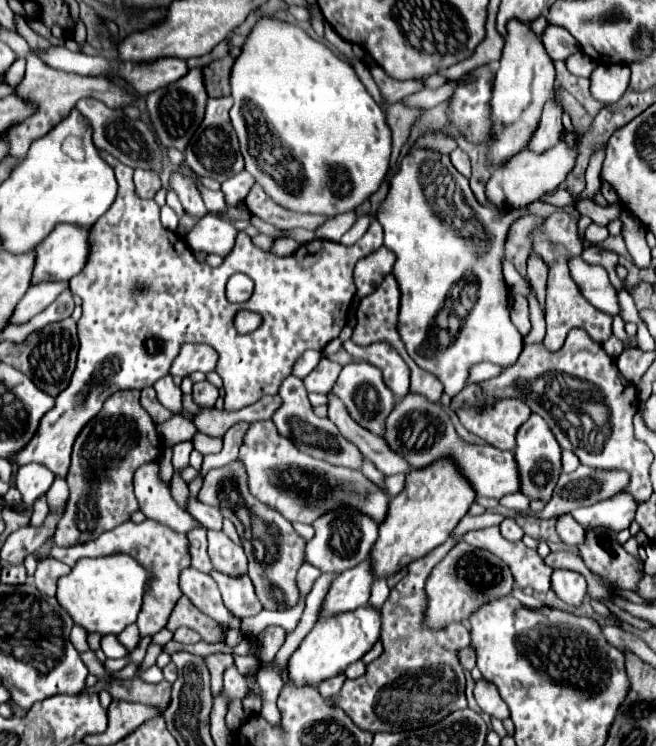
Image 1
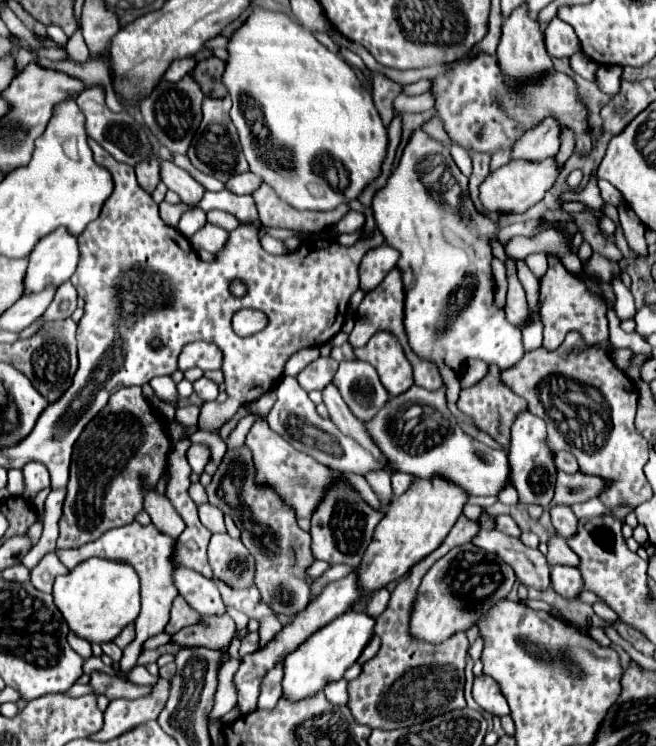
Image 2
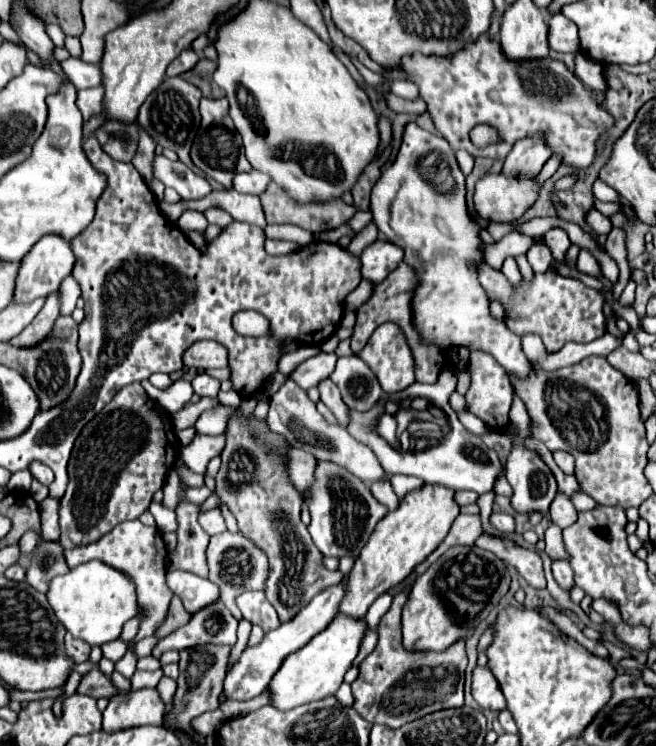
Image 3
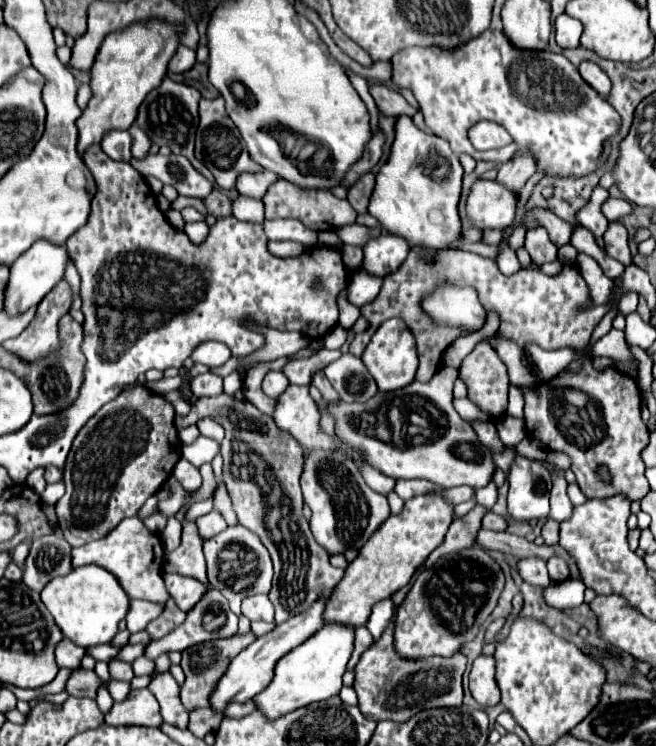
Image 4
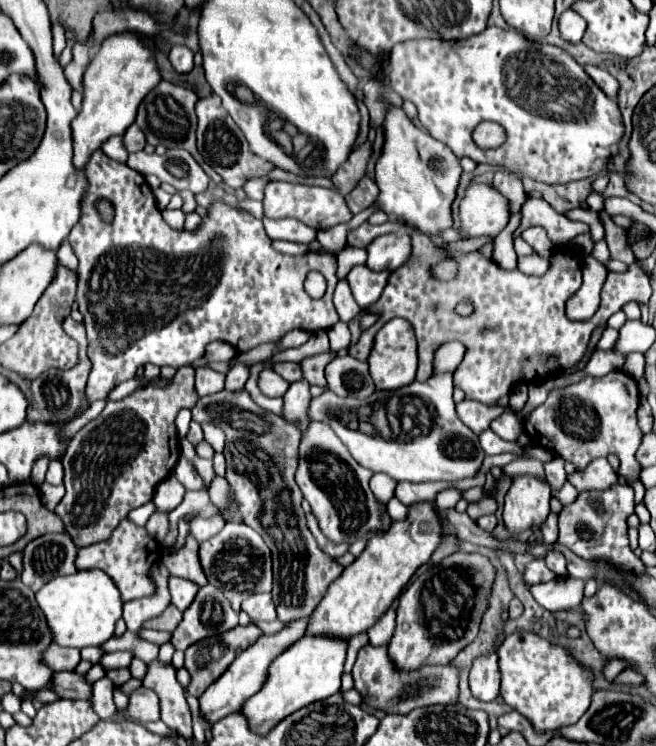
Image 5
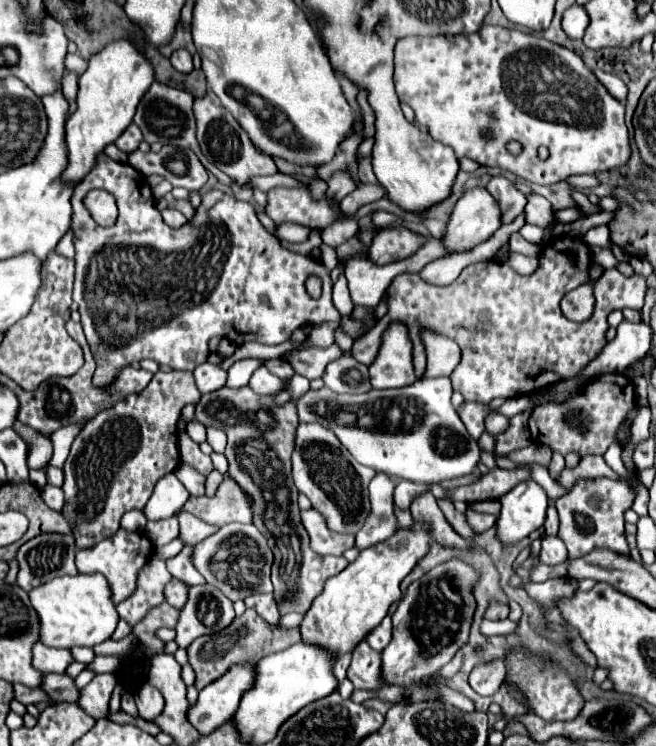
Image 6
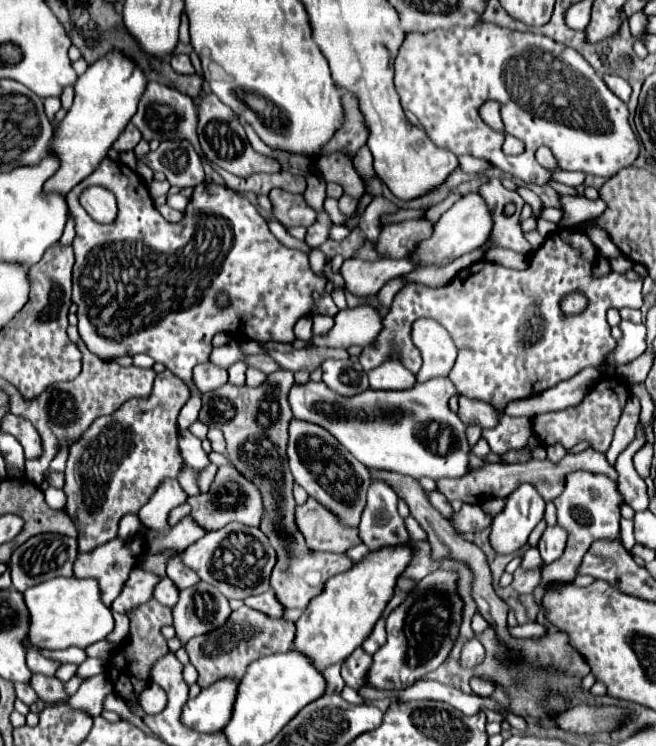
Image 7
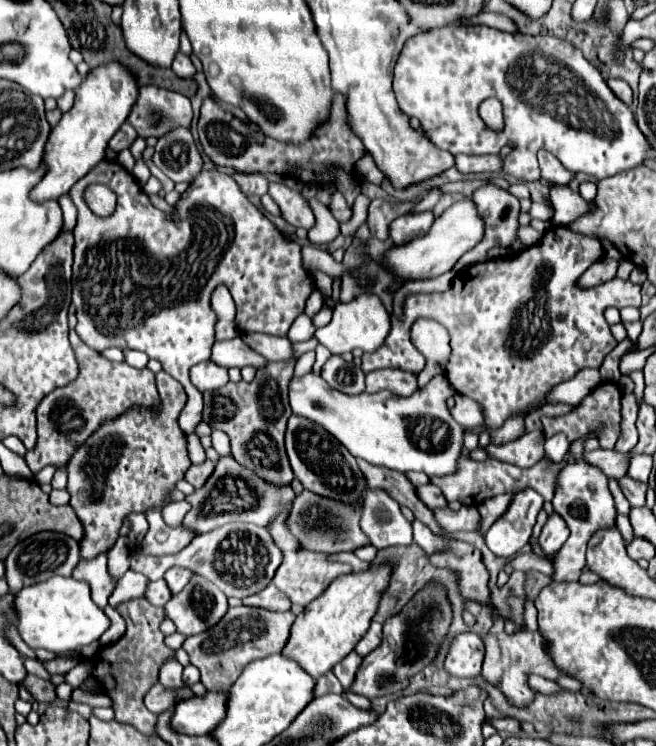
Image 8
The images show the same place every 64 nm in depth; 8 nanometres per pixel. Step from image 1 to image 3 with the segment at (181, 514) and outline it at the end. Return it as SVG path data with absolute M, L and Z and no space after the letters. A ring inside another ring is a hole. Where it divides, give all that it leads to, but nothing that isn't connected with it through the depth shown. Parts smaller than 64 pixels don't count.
M152 502L148 510L152 512L152 516L154 516L154 520L156 520L158 530L164 530L164 532L174 532L174 530L178 528L174 510L166 508L162 502Z

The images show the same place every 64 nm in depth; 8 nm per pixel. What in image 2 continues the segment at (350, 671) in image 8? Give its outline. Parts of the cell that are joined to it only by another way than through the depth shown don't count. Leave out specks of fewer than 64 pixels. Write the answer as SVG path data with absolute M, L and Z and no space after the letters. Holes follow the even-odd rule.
M466 516L454 524L446 540L418 564L414 564L404 580L398 582L394 588L388 608L376 618L376 634L382 640L382 648L376 658L364 664L362 674L348 682L348 708L358 724L370 728L408 728L412 724L420 724L432 716L440 716L450 710L458 710L466 706L464 700L464 664L466 664L466 650L468 638L466 632L452 634L452 638L440 644L428 644L424 640L416 640L408 632L408 620L412 612L412 604L416 602L416 588L420 580L428 572L428 568L440 560L452 546L466 544L476 536L480 526Z

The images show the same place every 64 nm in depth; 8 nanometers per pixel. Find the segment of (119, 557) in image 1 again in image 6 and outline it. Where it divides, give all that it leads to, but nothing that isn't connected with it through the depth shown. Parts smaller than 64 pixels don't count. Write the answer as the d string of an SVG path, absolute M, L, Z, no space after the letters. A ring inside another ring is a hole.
M76 574L60 576L30 590L30 600L40 616L42 644L54 648L94 646L112 636L120 620L116 604L112 602L112 590L102 574Z

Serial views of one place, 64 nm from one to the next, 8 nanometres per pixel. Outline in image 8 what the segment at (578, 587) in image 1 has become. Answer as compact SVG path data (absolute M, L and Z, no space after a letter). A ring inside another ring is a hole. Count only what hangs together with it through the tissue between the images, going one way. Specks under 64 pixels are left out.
M552 514L538 538L540 548L548 556L548 560L552 560L556 556L556 552L564 546L564 542L568 540L568 534L570 532L568 532L568 526L564 524L564 520L558 514Z

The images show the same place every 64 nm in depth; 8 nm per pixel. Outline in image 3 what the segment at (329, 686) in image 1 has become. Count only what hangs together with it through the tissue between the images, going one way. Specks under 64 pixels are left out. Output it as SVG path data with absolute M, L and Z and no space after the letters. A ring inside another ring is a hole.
M342 682L342 686L340 686L338 692L334 694L334 698L340 700L340 704L344 704L344 706L352 706L352 704L354 704L354 698L352 698L352 692L350 692L350 684Z

